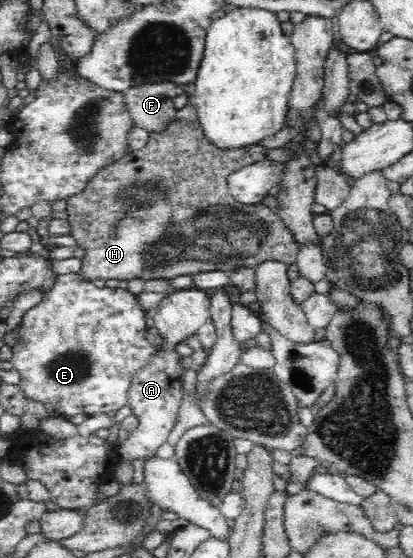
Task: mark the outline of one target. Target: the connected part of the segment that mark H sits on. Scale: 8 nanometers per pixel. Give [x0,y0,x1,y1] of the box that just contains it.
[65,104,299,283]

